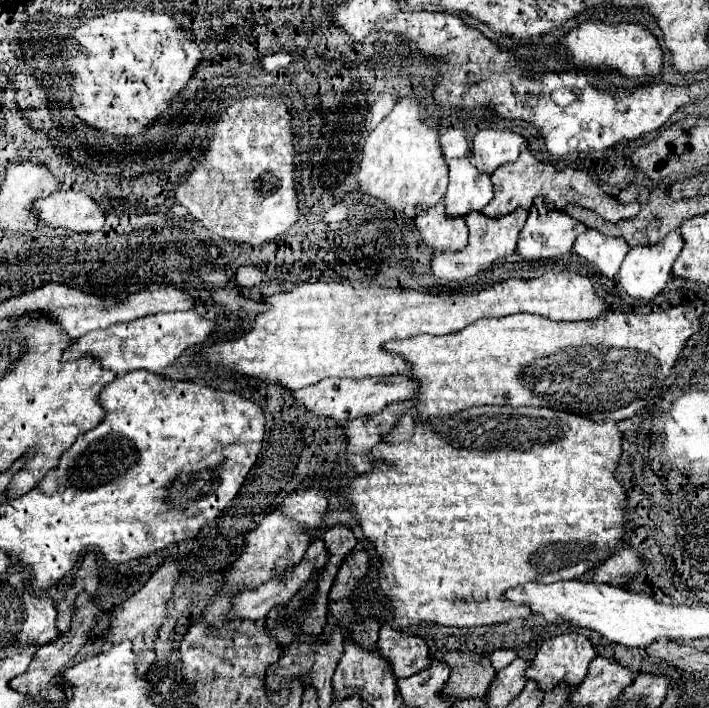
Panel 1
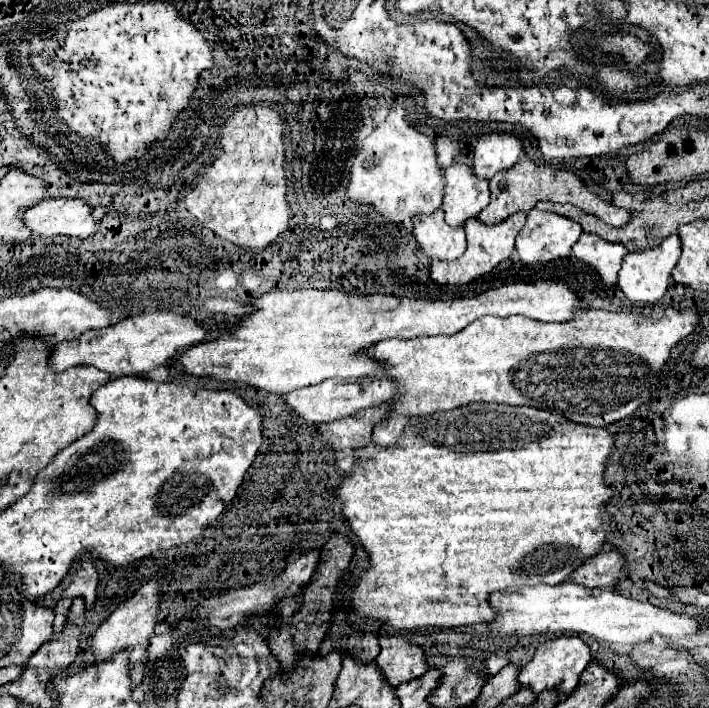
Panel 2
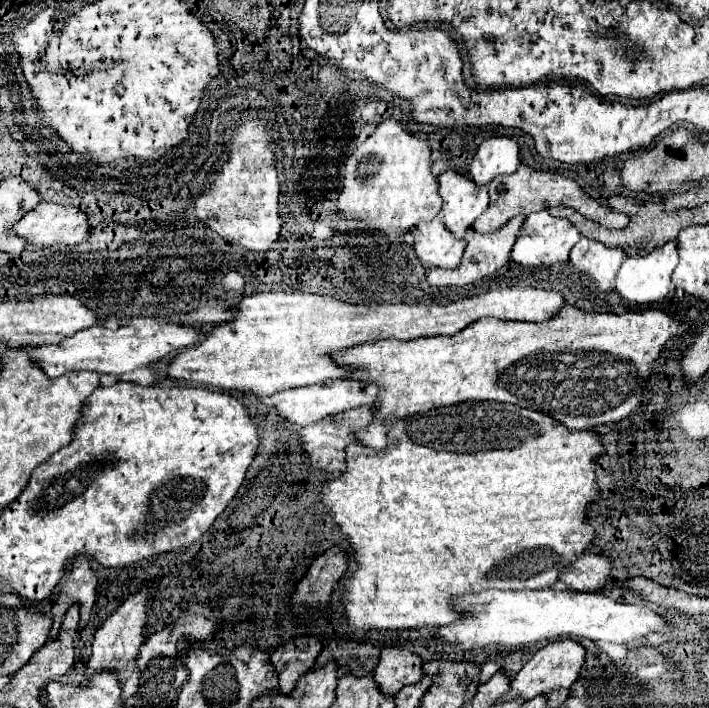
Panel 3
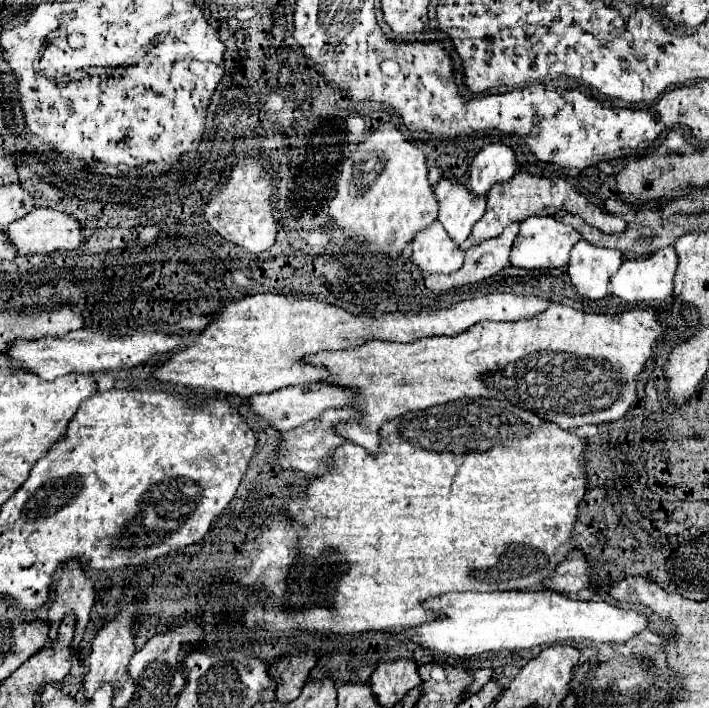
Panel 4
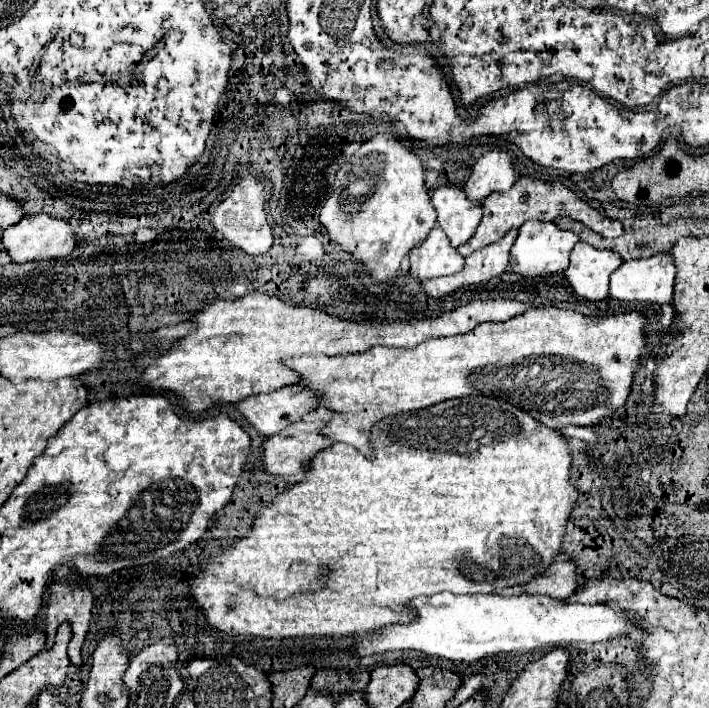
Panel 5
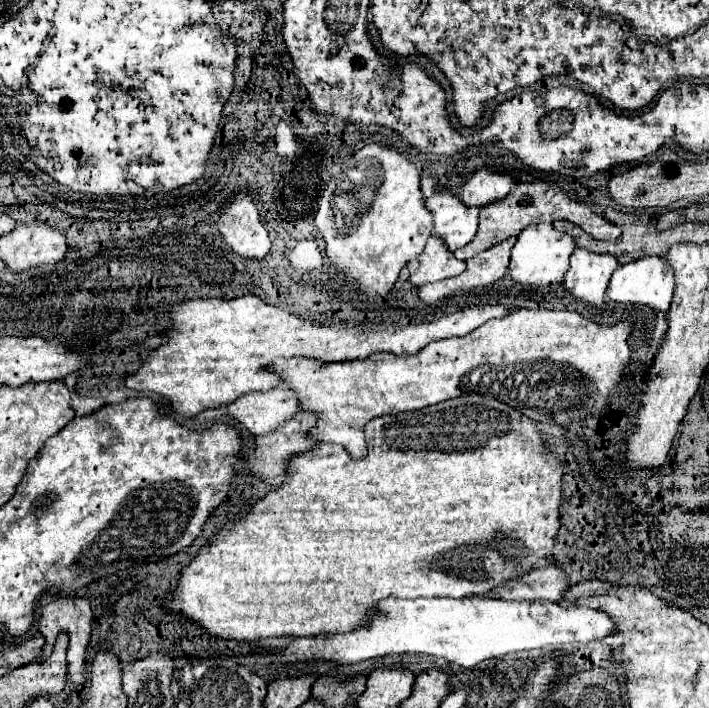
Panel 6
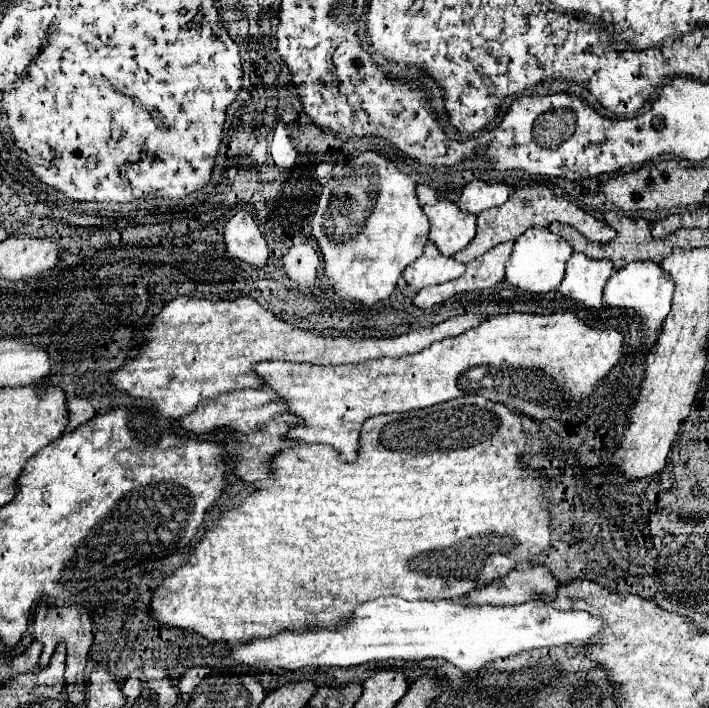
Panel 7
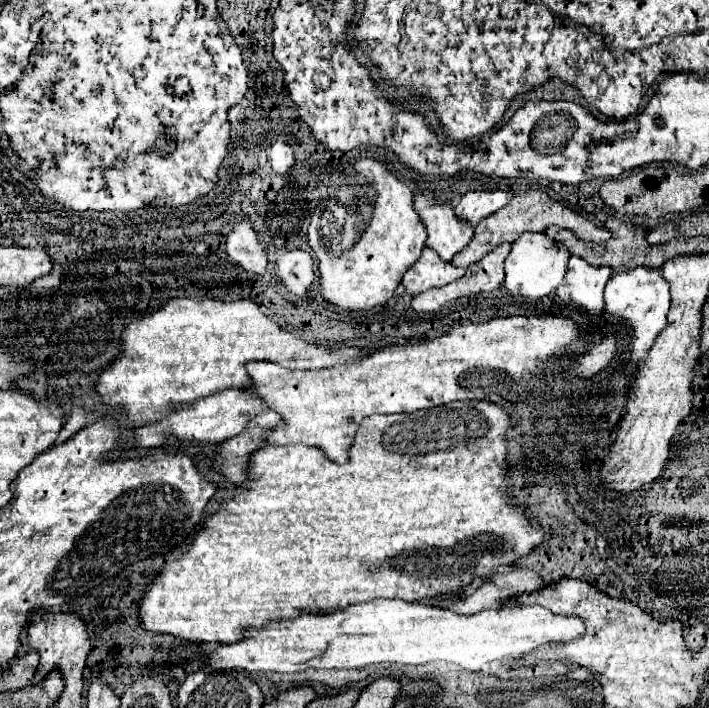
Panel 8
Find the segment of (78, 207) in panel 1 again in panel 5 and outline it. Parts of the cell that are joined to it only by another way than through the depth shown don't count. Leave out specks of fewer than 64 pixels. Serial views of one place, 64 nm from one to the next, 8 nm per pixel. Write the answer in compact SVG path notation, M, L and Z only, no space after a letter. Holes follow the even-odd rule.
M42 212L36 216L26 216L12 228L6 228L2 234L2 246L8 250L14 262L26 262L68 256L76 248L76 238L72 236L72 228L68 228L68 220L60 220Z

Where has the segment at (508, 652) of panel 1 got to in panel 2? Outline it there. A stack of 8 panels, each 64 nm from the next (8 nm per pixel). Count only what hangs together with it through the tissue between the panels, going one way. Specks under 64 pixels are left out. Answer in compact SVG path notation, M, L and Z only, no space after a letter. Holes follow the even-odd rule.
M490 656L488 660L486 660L486 668L488 668L488 672L490 674L496 674L502 666L506 666L510 662L510 658L508 656Z

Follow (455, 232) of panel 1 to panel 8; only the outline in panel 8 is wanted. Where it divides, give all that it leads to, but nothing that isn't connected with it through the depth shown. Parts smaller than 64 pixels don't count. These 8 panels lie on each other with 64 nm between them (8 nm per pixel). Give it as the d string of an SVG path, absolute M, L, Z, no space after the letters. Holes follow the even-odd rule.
M426 246L418 262L404 274L402 284L406 286L408 292L420 294L428 288L444 286L452 280L458 280L460 276L464 276L464 268L440 260L440 256L436 256L436 252L432 252L432 248Z

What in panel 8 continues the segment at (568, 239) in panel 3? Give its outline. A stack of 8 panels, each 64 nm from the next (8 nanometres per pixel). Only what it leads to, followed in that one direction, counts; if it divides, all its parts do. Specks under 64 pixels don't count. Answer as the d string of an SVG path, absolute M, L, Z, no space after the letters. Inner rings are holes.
M524 232L524 236L512 244L512 252L506 258L504 288L512 294L522 294L528 298L548 296L564 280L568 258L570 252L564 248L564 244L556 244L556 240L544 236L544 232Z

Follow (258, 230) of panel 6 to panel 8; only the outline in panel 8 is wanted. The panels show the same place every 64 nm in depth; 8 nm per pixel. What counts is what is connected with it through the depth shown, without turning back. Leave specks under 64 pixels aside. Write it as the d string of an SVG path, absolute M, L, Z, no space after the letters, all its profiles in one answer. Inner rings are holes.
M240 216L238 224L228 234L226 254L234 258L234 262L238 262L250 274L264 274L268 264L266 250L262 248L260 238L246 216Z

